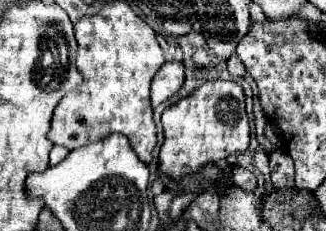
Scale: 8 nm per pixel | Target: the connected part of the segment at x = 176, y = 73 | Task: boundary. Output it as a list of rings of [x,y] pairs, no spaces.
[[[164,63],[152,79],[152,107],[158,107],[166,99],[170,99],[180,85],[184,83],[184,65],[182,63]]]

